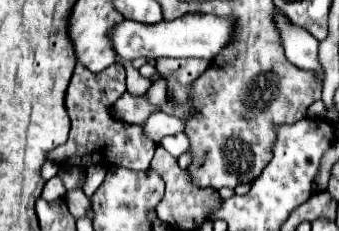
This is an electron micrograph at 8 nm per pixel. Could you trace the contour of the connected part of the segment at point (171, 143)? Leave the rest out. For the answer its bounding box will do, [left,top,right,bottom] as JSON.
[161,132,189,158]

